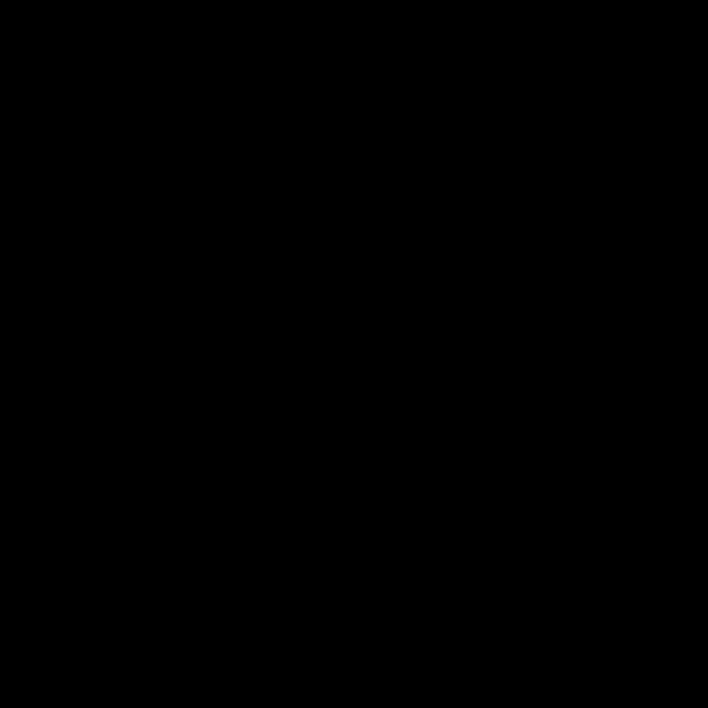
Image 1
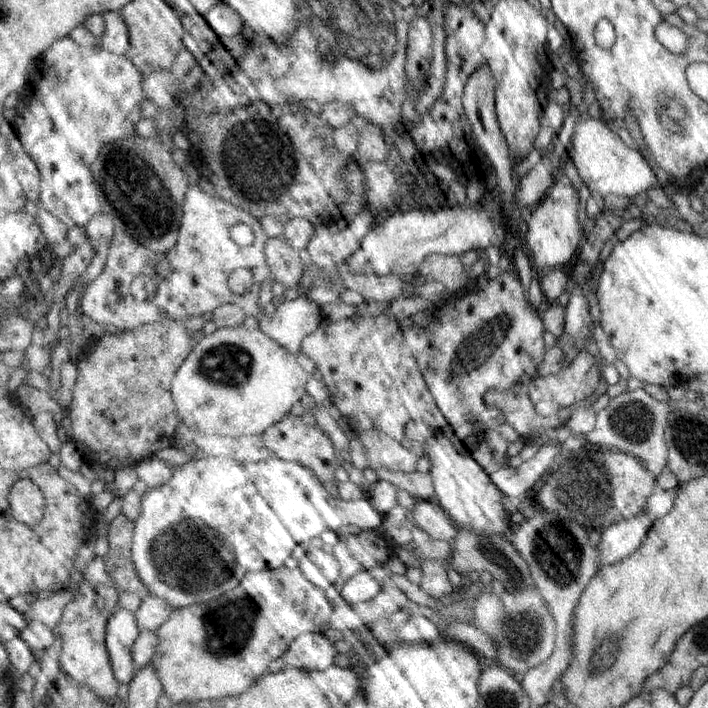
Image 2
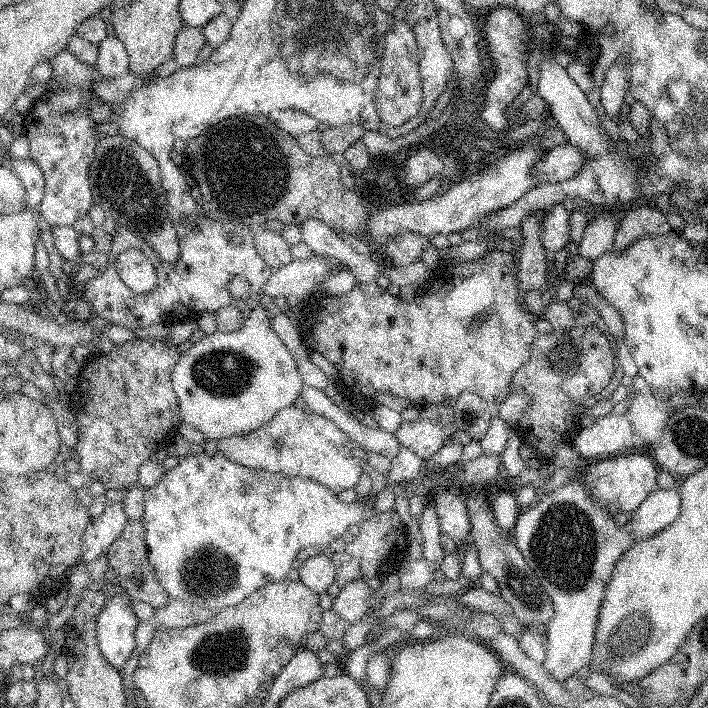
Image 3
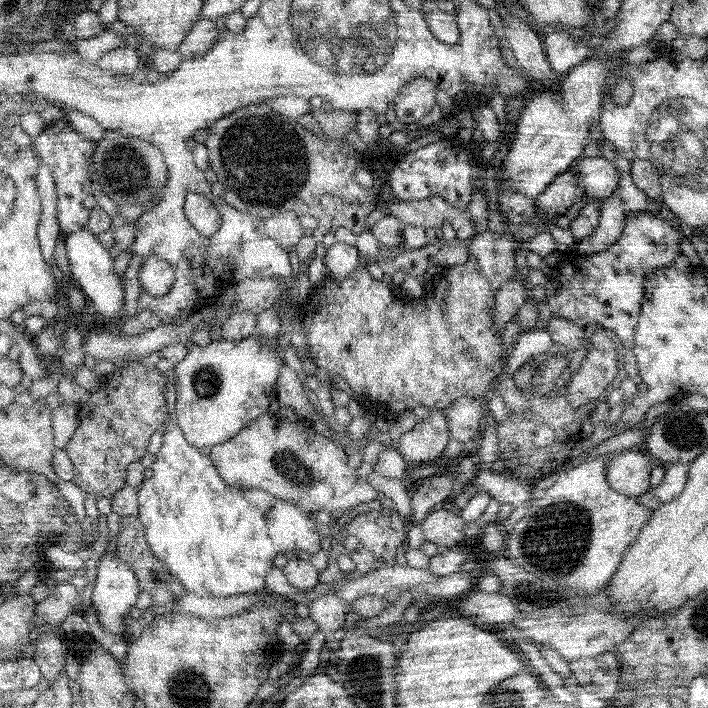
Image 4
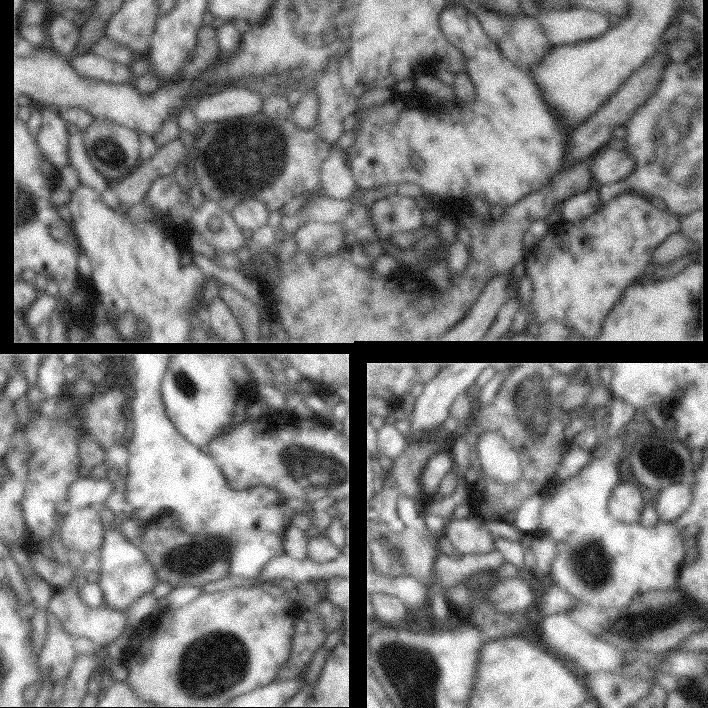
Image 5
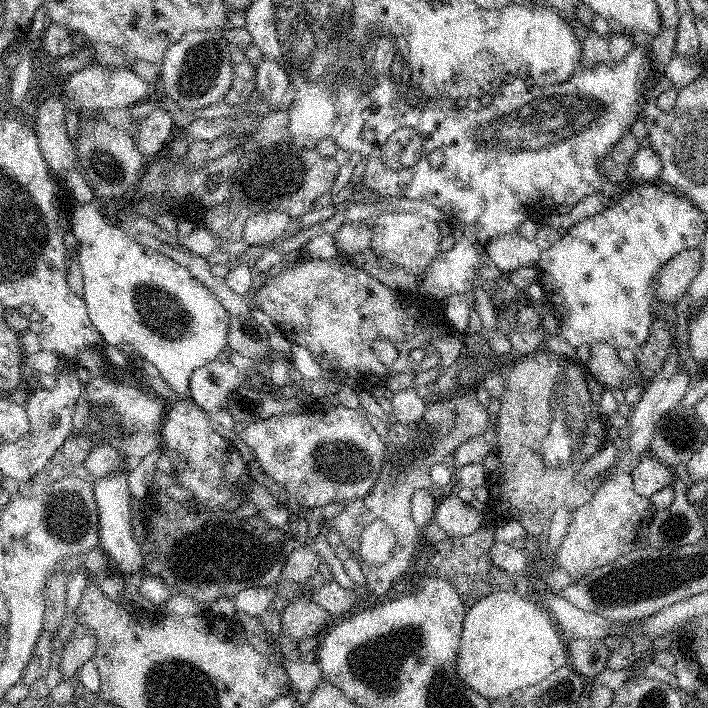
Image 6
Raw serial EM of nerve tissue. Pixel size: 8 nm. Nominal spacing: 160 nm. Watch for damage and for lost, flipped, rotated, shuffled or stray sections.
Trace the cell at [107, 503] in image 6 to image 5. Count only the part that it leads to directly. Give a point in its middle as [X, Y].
[128, 577]

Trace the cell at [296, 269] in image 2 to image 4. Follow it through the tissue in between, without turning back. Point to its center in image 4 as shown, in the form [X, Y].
[287, 229]

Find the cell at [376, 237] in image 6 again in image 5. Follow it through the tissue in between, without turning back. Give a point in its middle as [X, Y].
[394, 214]

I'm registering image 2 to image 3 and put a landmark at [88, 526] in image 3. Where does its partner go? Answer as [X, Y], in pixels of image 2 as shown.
[83, 523]

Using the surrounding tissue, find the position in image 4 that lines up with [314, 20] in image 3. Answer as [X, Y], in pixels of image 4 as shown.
[330, 8]

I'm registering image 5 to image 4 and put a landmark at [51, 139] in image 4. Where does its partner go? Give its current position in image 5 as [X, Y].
[43, 129]

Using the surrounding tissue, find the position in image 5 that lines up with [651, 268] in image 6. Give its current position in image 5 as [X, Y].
[621, 263]

